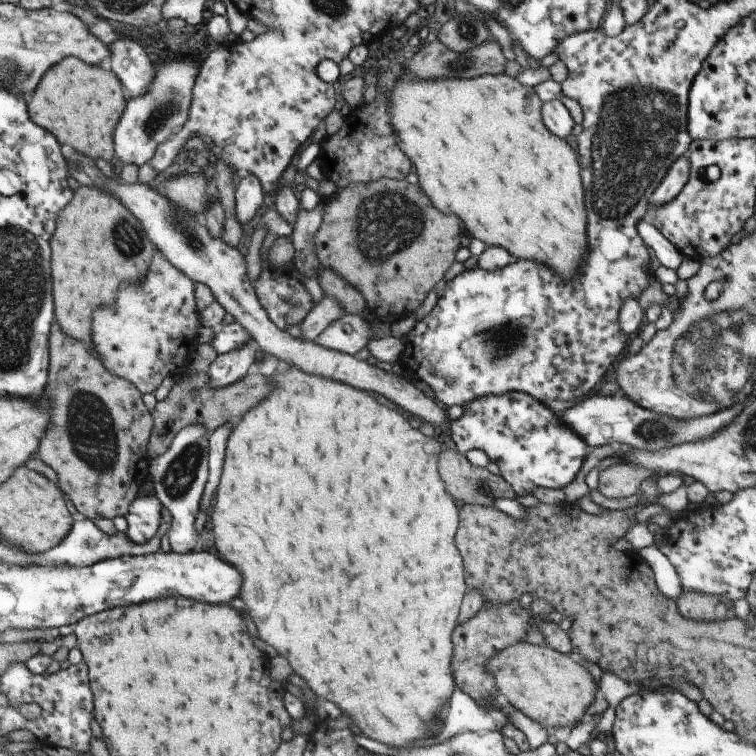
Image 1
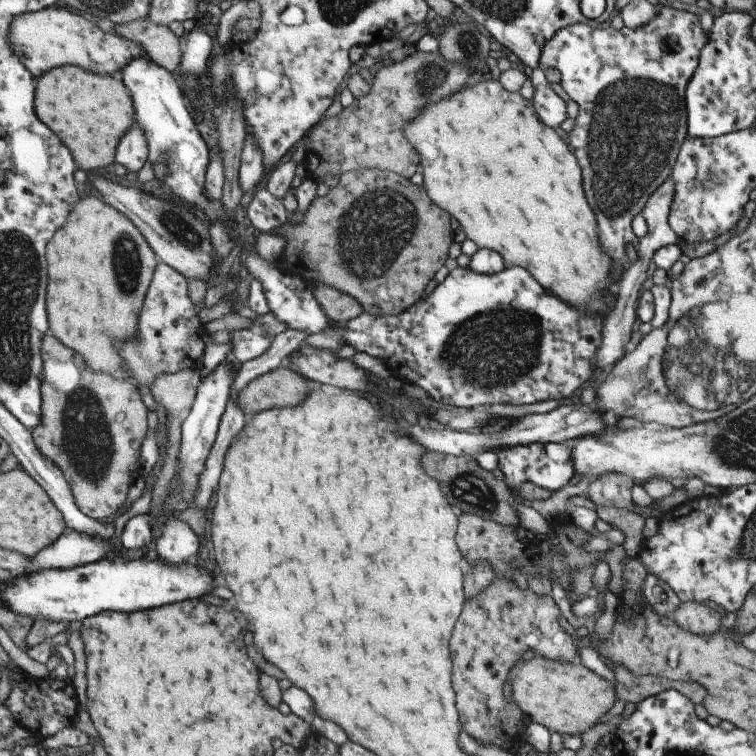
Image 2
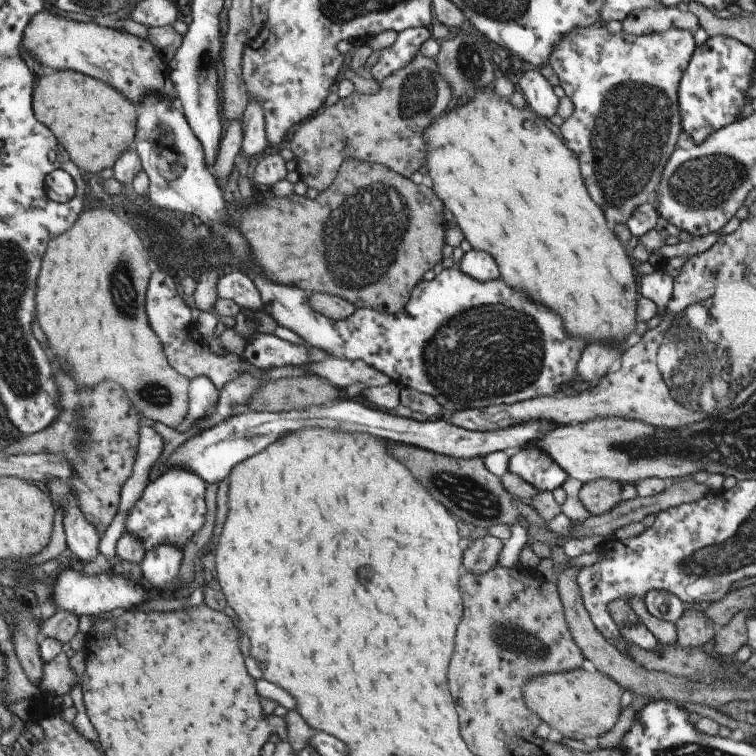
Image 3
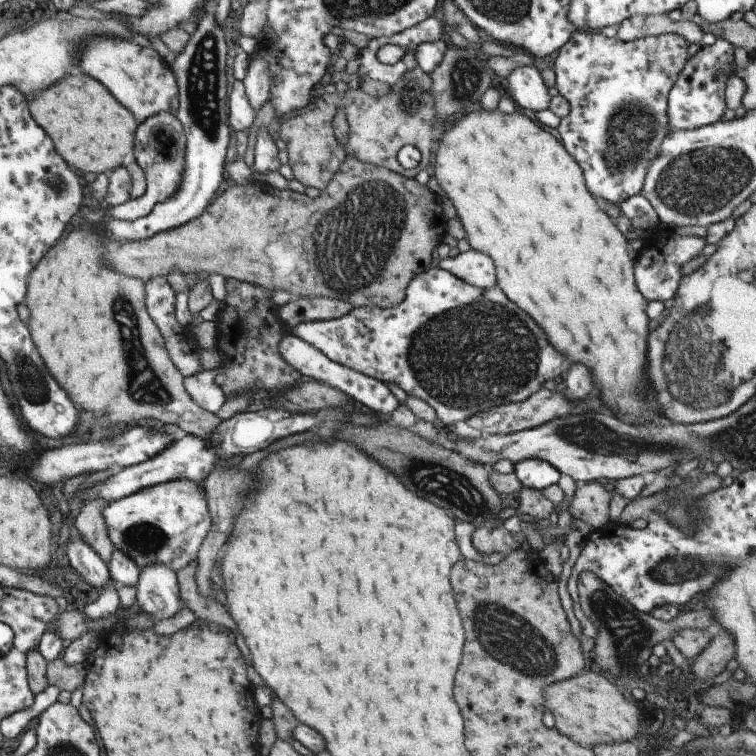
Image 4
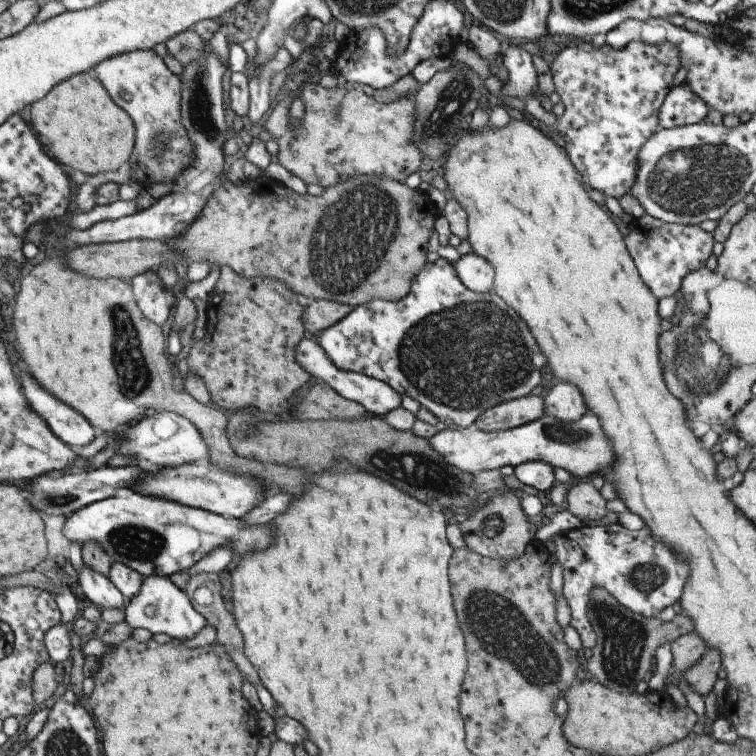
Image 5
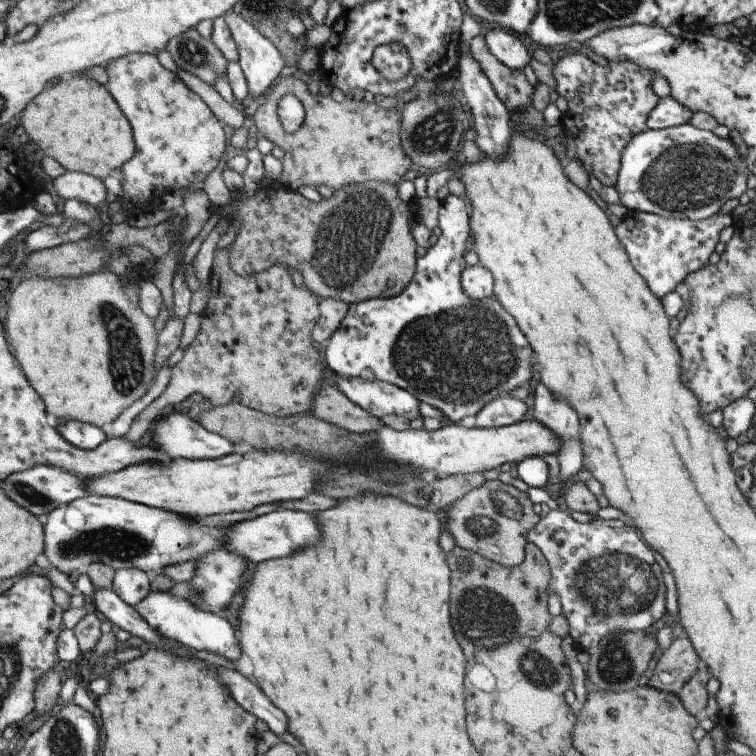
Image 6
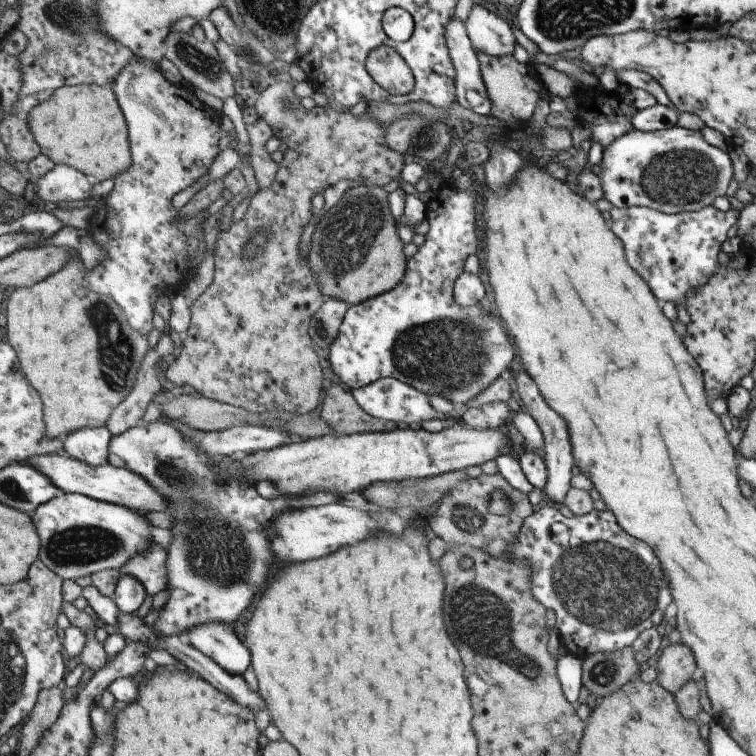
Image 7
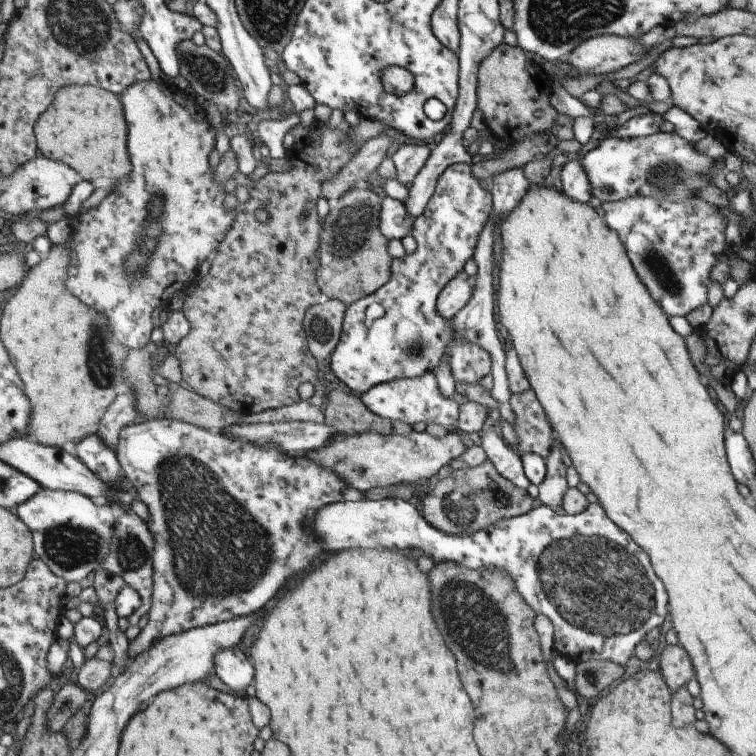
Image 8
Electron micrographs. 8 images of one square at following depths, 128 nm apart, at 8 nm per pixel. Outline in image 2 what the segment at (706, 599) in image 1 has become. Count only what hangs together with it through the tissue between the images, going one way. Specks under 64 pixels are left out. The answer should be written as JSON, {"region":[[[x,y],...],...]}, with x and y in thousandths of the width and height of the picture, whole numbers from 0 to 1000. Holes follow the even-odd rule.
{"region":[[[919,795],[899,796],[890,810],[890,823],[914,839],[950,836],[954,815],[948,807]]]}

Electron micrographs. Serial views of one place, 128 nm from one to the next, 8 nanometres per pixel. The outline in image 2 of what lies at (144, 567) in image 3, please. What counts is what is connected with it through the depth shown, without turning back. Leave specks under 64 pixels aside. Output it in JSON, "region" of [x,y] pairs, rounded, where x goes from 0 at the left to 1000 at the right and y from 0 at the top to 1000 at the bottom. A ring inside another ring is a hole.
{"region":[[[221,687],[205,712],[205,733],[218,746],[239,746],[257,739],[262,712],[253,698],[234,687]]]}

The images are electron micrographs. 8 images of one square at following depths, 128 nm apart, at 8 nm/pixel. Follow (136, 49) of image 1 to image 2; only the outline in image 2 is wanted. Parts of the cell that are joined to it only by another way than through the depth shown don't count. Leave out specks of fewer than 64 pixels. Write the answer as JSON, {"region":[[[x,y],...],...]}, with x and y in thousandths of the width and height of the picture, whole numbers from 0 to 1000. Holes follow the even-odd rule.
{"region":[[[173,77],[156,98],[173,128],[179,164],[194,185],[193,214],[200,217],[204,235],[216,241],[221,251],[243,271],[266,278],[278,295],[284,291],[290,294],[290,288],[298,286],[292,269],[274,265],[269,257],[276,201],[258,169],[258,161],[247,149],[230,101],[197,77]]]}

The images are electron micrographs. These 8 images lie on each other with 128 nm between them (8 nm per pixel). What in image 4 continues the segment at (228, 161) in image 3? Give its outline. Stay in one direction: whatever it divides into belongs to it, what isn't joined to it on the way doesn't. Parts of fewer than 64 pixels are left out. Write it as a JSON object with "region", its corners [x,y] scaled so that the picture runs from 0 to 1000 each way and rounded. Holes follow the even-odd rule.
{"region":[[[313,104],[303,107],[306,122],[299,130],[302,135],[300,161],[308,175],[320,175],[328,171],[337,156],[339,148],[329,143],[329,135],[324,130],[321,110]]]}

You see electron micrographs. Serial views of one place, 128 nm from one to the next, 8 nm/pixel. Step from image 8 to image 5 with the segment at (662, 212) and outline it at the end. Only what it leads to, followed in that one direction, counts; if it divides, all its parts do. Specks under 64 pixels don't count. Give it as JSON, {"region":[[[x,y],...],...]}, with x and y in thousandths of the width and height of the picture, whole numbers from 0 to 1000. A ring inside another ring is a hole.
{"region":[[[853,282],[848,288],[837,288],[829,312],[824,315],[827,328],[840,351],[848,373],[869,397],[886,393],[898,384],[903,366],[931,352],[940,339],[943,315],[922,298],[880,296]]]}

